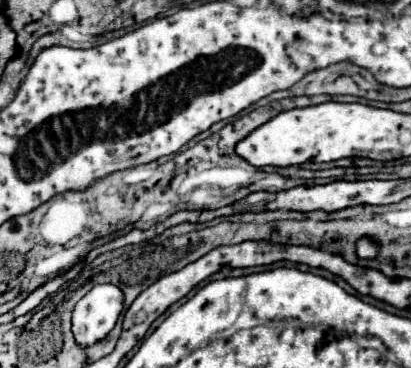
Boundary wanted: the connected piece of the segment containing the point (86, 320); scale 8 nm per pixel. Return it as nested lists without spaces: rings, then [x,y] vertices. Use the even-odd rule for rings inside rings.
[[[112,283],[94,285],[72,311],[72,333],[80,347],[104,339],[124,309],[124,293]]]

